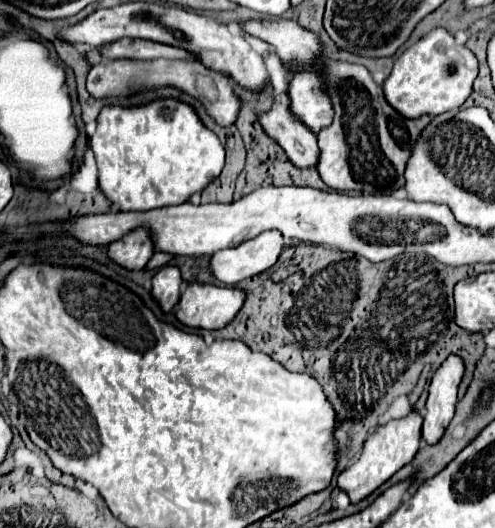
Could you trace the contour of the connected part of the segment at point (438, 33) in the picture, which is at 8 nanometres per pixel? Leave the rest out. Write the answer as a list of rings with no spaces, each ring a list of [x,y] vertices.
[[[438,27],[438,29],[432,29],[426,37],[422,37],[418,43],[414,43],[412,47],[408,47],[396,61],[394,61],[394,67],[392,67],[392,73],[390,77],[384,81],[384,95],[386,95],[386,101],[404,117],[410,117],[410,119],[416,119],[424,113],[428,115],[440,115],[444,111],[456,111],[460,109],[460,105],[468,99],[468,95],[472,93],[472,83],[478,75],[478,59],[476,55],[466,47],[466,45],[460,45],[456,43],[454,35],[448,33],[446,29]]]

